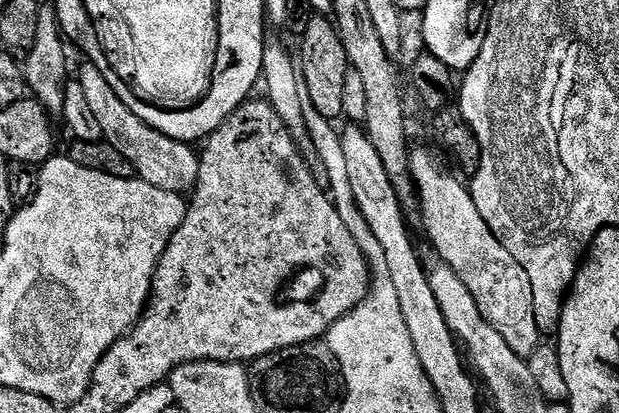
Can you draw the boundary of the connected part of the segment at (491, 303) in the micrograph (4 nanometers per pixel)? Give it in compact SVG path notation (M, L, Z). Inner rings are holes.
M414 147L410 151L409 169L417 188L421 224L437 251L436 259L449 264L451 270L459 274L459 282L463 282L471 298L475 298L479 314L503 334L503 342L507 342L515 354L527 358L543 344L543 333L535 322L531 278L527 278L527 270L523 270L523 266L503 250L499 238L491 234L466 185L464 188L455 177L448 176L421 148Z

